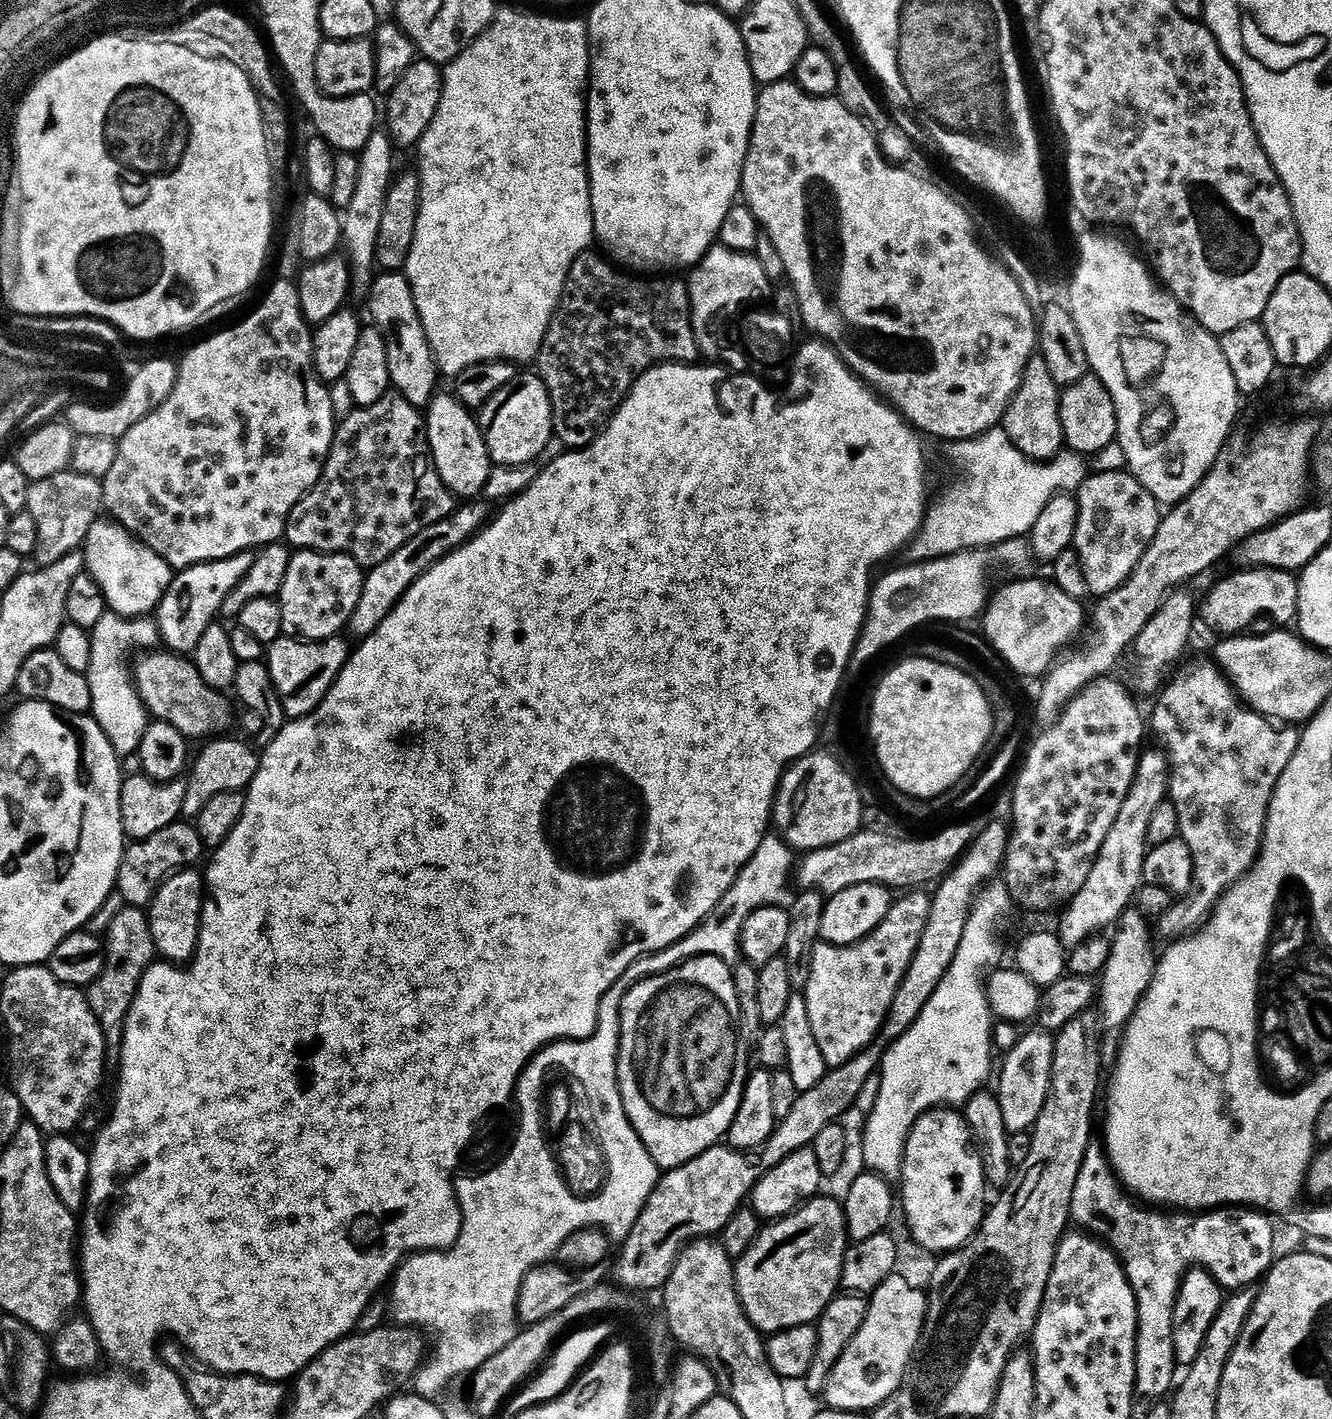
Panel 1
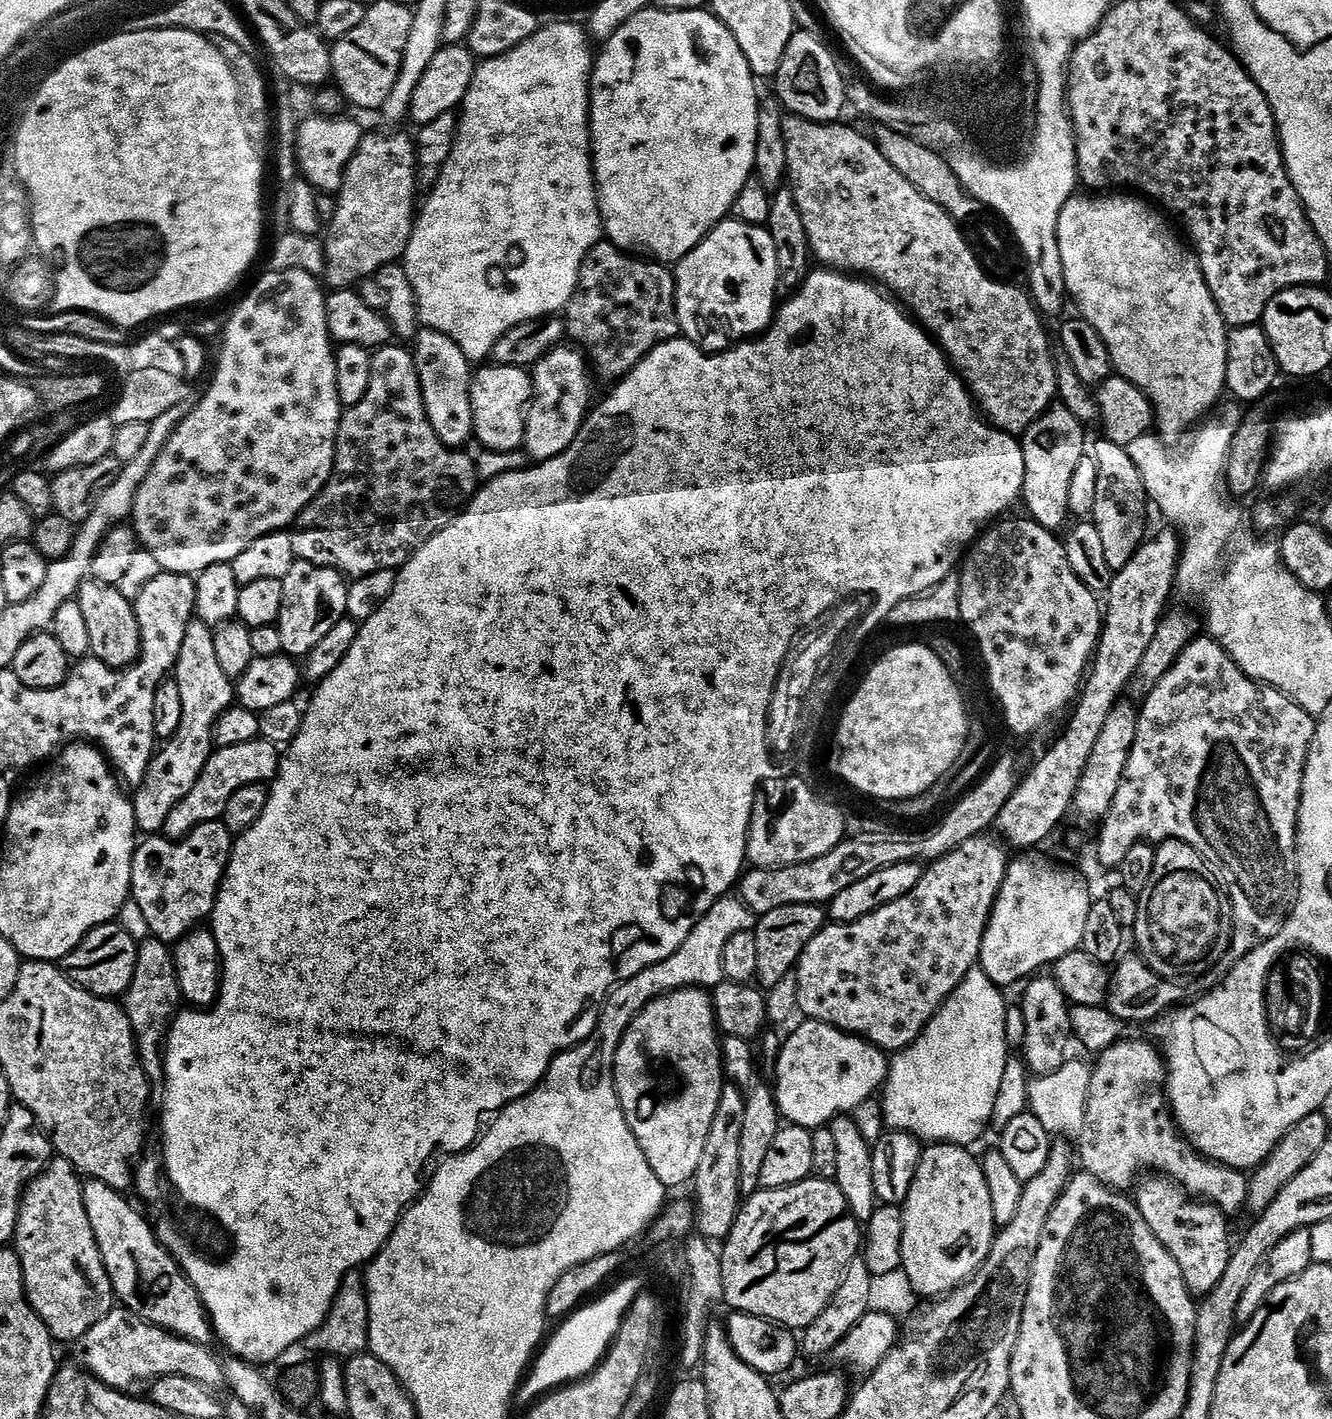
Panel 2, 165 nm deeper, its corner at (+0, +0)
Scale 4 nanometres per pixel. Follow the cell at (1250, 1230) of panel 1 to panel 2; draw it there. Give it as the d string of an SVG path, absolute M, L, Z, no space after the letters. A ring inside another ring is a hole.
M1123 1038L1099 1053L1095 1060L1096 1064L1094 1063L1091 1069L1092 1081L1088 1105L1085 1107L1084 1131L1078 1137L1078 1143L1080 1143L1080 1148L1078 1144L1078 1160L1079 1163L1080 1160L1084 1163L1081 1164L1083 1171L1098 1178L1098 1182L1102 1182L1107 1188L1128 1190L1137 1183L1138 1177L1145 1170L1155 1170L1176 1181L1195 1199L1211 1202L1217 1208L1221 1208L1225 1214L1245 1211L1248 1208L1249 1177L1241 1169L1228 1168L1225 1164L1219 1164L1217 1160L1201 1156L1192 1147L1187 1135L1180 1131L1168 1098L1166 1061L1157 1045L1155 1048L1148 1040Z

